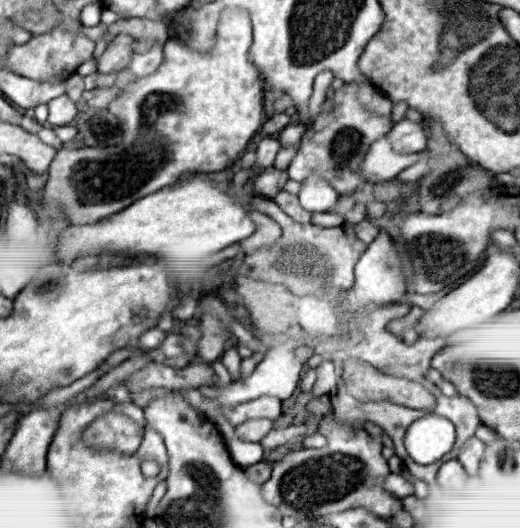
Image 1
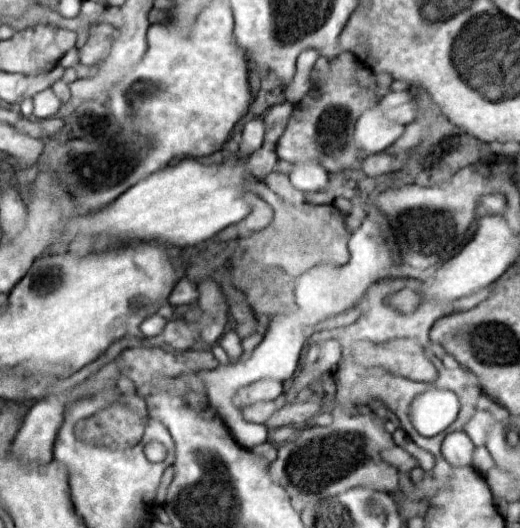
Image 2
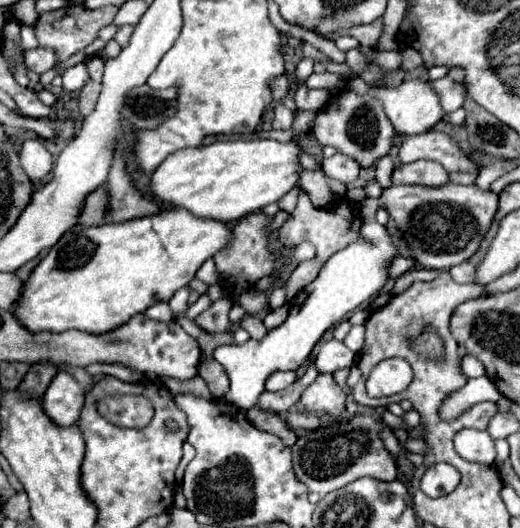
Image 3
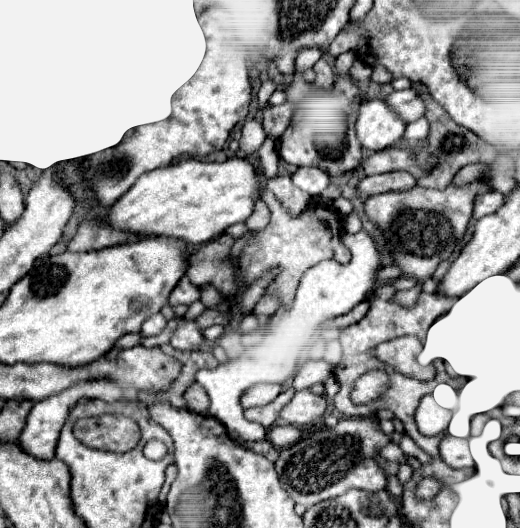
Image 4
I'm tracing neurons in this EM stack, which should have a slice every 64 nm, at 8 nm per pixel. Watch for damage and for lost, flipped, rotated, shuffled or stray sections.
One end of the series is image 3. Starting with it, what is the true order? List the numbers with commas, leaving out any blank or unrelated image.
3, 4, 2, 1

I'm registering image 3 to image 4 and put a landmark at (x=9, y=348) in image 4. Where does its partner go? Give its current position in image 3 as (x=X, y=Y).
(x=30, y=318)

